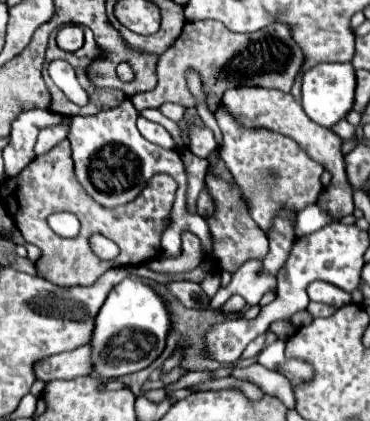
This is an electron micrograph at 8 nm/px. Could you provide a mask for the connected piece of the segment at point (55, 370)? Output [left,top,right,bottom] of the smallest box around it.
[33,346,91,380]

